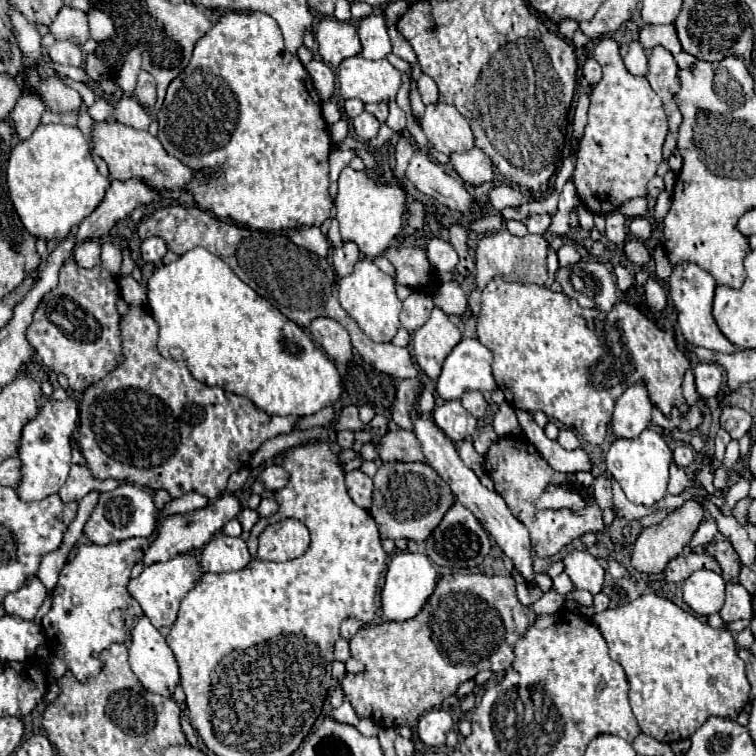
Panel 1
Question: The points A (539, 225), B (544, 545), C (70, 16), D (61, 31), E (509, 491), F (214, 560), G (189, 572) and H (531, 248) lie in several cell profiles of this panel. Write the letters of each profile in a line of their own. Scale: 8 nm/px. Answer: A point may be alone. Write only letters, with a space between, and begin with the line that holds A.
A
B E
C D
F
G
H

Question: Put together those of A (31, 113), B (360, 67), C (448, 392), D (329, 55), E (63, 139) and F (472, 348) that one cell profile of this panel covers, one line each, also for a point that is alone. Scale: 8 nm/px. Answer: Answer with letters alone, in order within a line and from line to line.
A
B
C F
D
E

